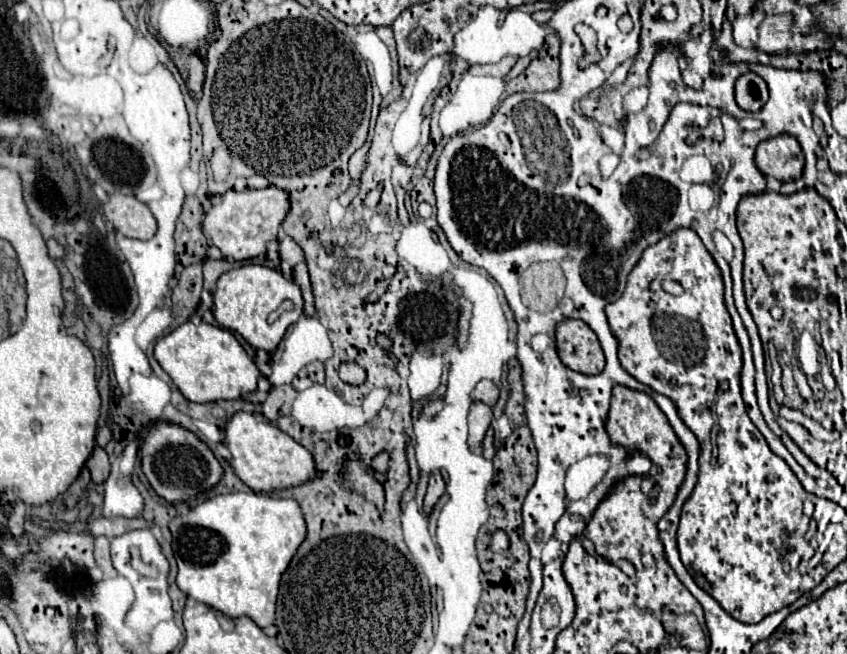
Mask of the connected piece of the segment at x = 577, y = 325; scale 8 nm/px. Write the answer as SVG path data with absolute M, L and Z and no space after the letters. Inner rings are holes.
M566 318L556 326L558 354L564 366L580 374L598 374L604 368L604 356L596 334L582 320Z

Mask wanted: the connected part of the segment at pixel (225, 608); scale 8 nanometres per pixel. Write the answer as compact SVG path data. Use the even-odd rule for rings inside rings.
M256 492L218 494L190 508L188 514L176 514L168 522L168 530L172 532L172 550L178 564L176 584L186 596L208 604L230 618L248 616L262 630L274 625L280 576L306 538L306 522L296 500L272 498L268 494Z

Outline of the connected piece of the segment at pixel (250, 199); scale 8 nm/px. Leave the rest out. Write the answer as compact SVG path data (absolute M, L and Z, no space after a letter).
M268 186L264 190L228 190L222 196L220 204L214 204L202 216L202 230L208 236L210 244L214 244L224 258L232 258L238 262L256 258L266 252L266 244L276 240L278 228L288 212L288 194L276 186Z

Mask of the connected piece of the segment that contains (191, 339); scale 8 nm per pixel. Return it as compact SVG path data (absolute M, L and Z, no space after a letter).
M184 322L170 334L158 338L154 358L162 370L172 378L178 390L192 402L218 402L246 398L248 392L256 390L260 378L258 368L248 358L240 342L226 328L218 328L206 322L194 324Z

